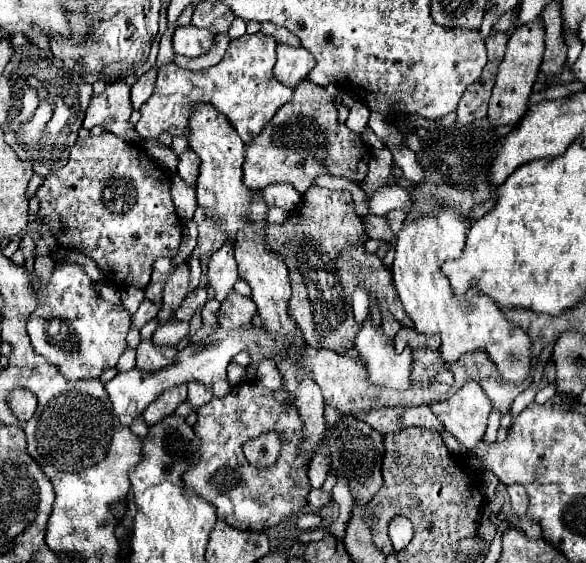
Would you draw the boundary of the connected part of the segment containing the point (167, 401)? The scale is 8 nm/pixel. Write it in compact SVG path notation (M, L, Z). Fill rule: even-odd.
M187 386L171 388L169 392L165 392L165 396L161 396L161 400L155 400L141 416L143 416L143 420L145 420L149 426L153 426L153 424L157 424L159 420L171 416L171 414L175 412L175 408L177 408L181 402L185 402L185 398L187 398Z

